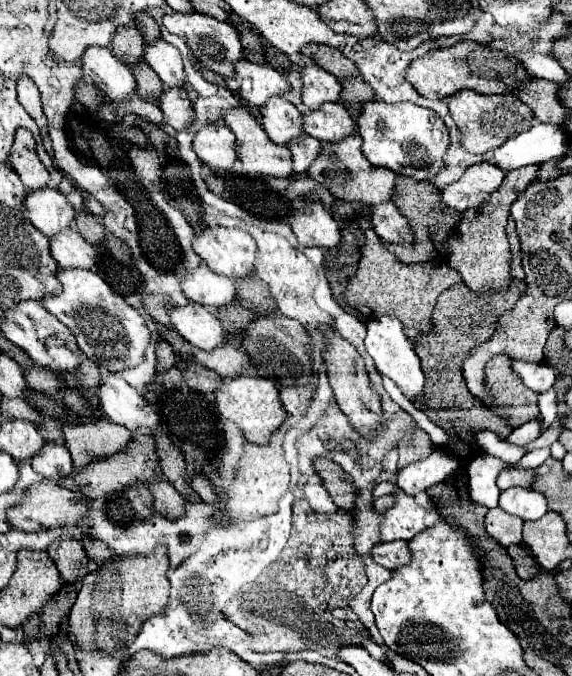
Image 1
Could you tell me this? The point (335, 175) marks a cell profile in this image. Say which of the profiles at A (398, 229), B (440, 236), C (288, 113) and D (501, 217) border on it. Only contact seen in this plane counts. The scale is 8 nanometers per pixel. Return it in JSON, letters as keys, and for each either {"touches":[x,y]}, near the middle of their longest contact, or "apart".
{"A":{"touches":[381,202]},"B":{"touches":[395,187]},"C":"apart","D":"apart"}

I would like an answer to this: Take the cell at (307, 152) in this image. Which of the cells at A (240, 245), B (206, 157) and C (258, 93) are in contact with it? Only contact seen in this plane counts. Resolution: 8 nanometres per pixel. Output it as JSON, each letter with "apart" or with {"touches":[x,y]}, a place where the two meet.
{"A":"apart","B":"apart","C":"apart"}

